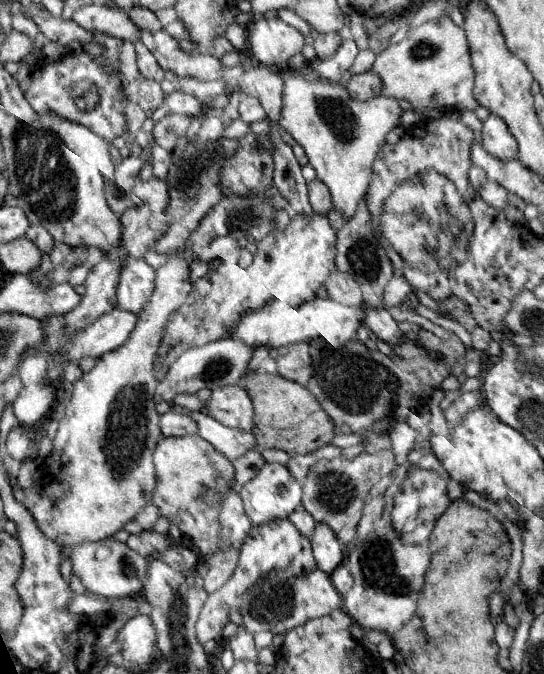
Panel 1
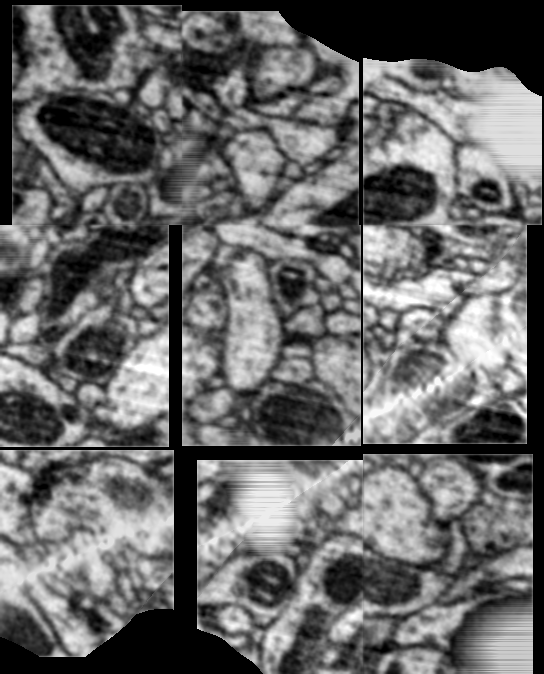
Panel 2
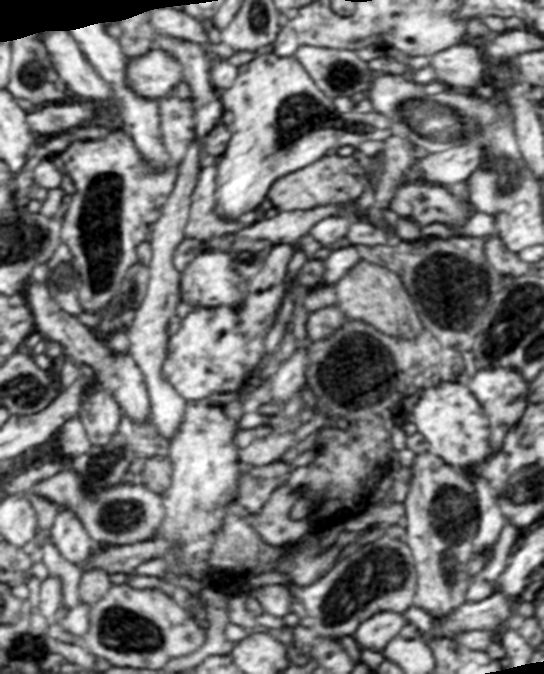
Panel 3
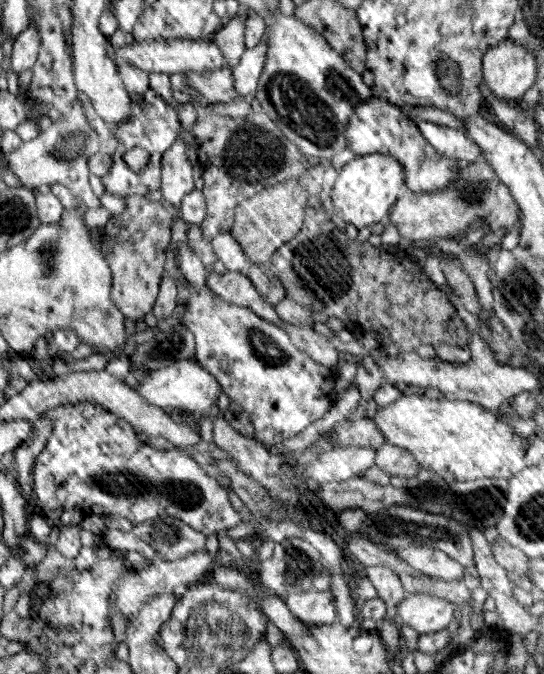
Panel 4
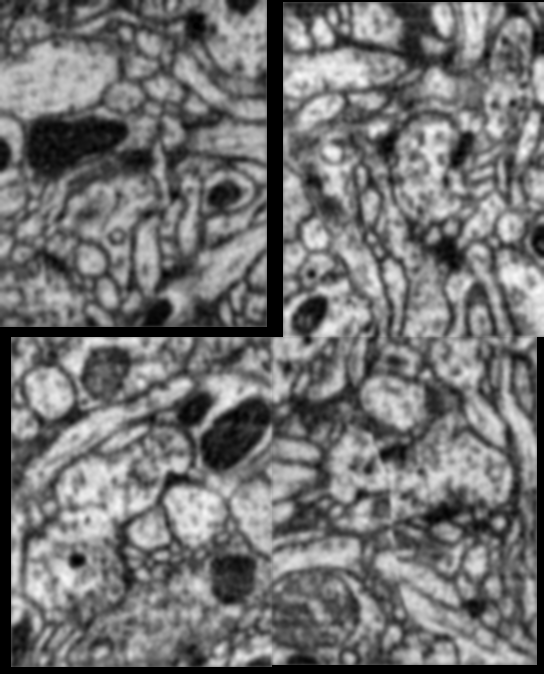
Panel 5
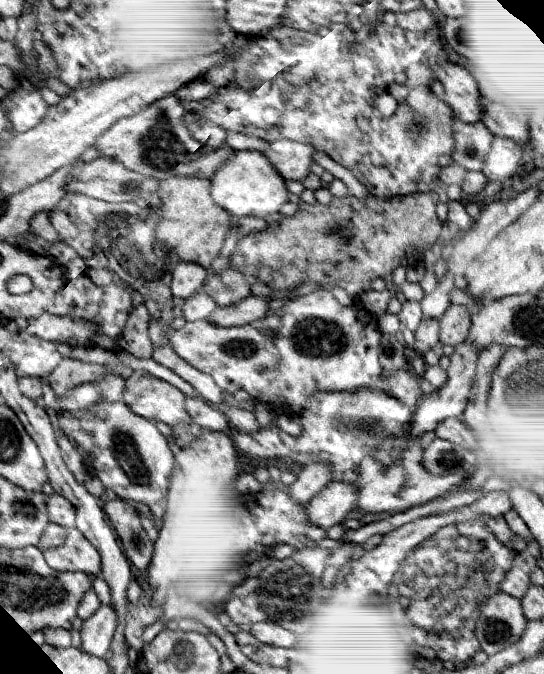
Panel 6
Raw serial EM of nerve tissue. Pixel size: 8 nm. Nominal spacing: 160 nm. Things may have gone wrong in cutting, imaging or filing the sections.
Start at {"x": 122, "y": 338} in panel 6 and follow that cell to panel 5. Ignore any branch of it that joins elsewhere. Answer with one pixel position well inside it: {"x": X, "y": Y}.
{"x": 396, "y": 286}

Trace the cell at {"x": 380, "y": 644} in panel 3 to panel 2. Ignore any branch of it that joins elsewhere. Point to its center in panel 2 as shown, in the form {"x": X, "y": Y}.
{"x": 233, "y": 620}

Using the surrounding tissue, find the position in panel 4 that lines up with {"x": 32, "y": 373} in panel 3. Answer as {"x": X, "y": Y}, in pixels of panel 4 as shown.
{"x": 274, "y": 570}

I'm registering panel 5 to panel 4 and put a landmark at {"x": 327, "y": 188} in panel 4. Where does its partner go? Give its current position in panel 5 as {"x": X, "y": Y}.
{"x": 222, "y": 501}

